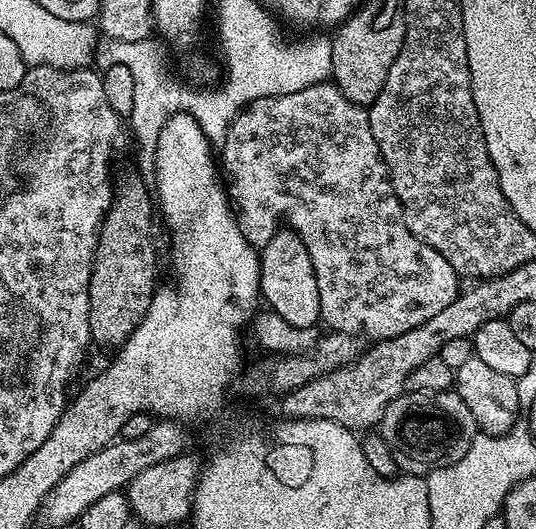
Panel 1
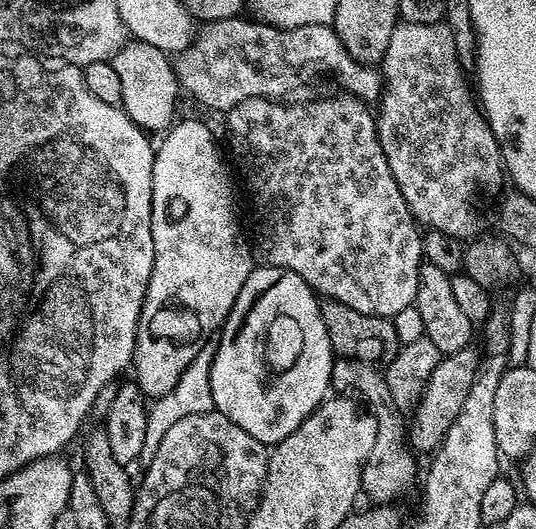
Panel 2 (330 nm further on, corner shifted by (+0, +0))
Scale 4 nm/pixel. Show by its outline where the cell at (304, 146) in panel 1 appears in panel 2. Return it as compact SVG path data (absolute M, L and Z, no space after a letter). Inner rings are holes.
M345 90L338 91L337 96L320 96L317 100L304 100L301 104L284 104L288 102L281 102L279 99L265 98L263 96L250 96L240 101L239 104L231 105L230 111L227 113L228 116L228 148L232 151L232 156L236 159L236 168L240 171L240 176L244 179L244 184L248 187L248 192L252 195L252 208L256 211L256 236L260 239L260 252L258 248L258 256L260 256L265 265L269 268L288 268L294 274L298 274L304 279L306 283L312 287L313 292L316 293L317 297L327 298L329 301L341 304L347 308L353 308L358 310L362 314L370 314L371 316L386 316L389 318L396 318L399 312L404 312L413 307L416 302L416 295L418 294L418 282L420 281L420 265L425 259L424 255L424 243L422 239L421 229L418 227L418 221L412 212L408 208L406 198L402 198L402 190L398 190L398 182L394 182L394 174L390 174L390 166L386 162L386 154L382 150L380 145L380 134L376 131L376 116L374 115L367 103L360 99L359 96L353 95L351 92Z

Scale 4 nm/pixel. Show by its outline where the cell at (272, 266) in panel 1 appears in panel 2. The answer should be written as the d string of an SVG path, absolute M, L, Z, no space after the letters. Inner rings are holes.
M253 267L222 325L219 339L210 374L215 411L242 426L258 442L269 446L279 444L294 434L300 423L329 395L328 383L334 380L334 353L324 325L322 304L312 287L290 269Z

